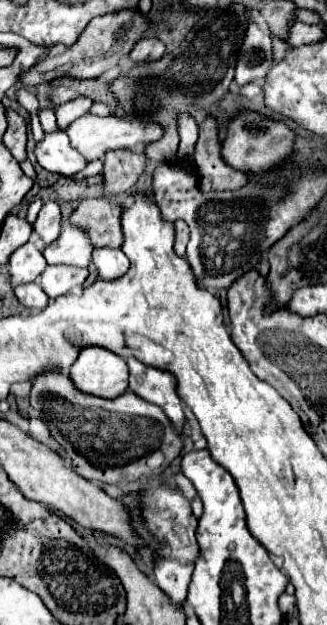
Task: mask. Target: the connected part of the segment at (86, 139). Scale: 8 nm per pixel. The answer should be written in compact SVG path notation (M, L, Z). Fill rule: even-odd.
M81 116L81 118L77 118L71 126L67 126L63 132L69 136L71 146L73 146L77 152L81 152L87 162L91 162L91 160L101 160L109 150L127 148L127 150L141 152L147 142L153 142L153 140L161 138L161 128L159 128L157 124L145 126L145 124L141 124L139 120L121 120L121 118L113 118L113 116L107 116L107 118Z

